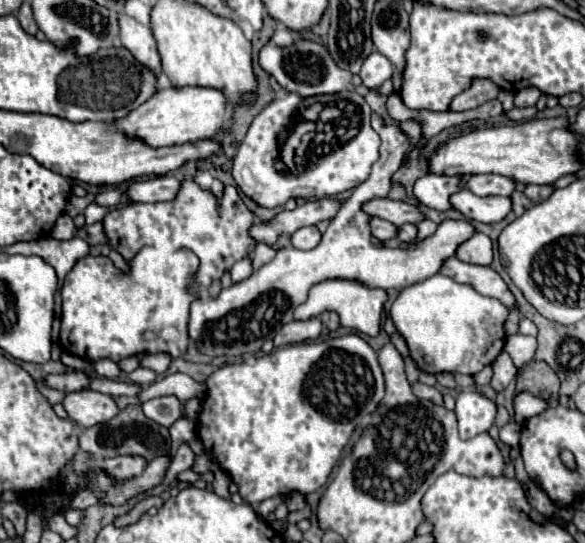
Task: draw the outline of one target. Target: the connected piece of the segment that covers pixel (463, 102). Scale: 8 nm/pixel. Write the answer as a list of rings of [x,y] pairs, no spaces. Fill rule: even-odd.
[[[473,79],[471,87],[451,101],[451,109],[453,111],[475,109],[485,101],[497,99],[497,95],[499,95],[499,87],[491,79]]]

